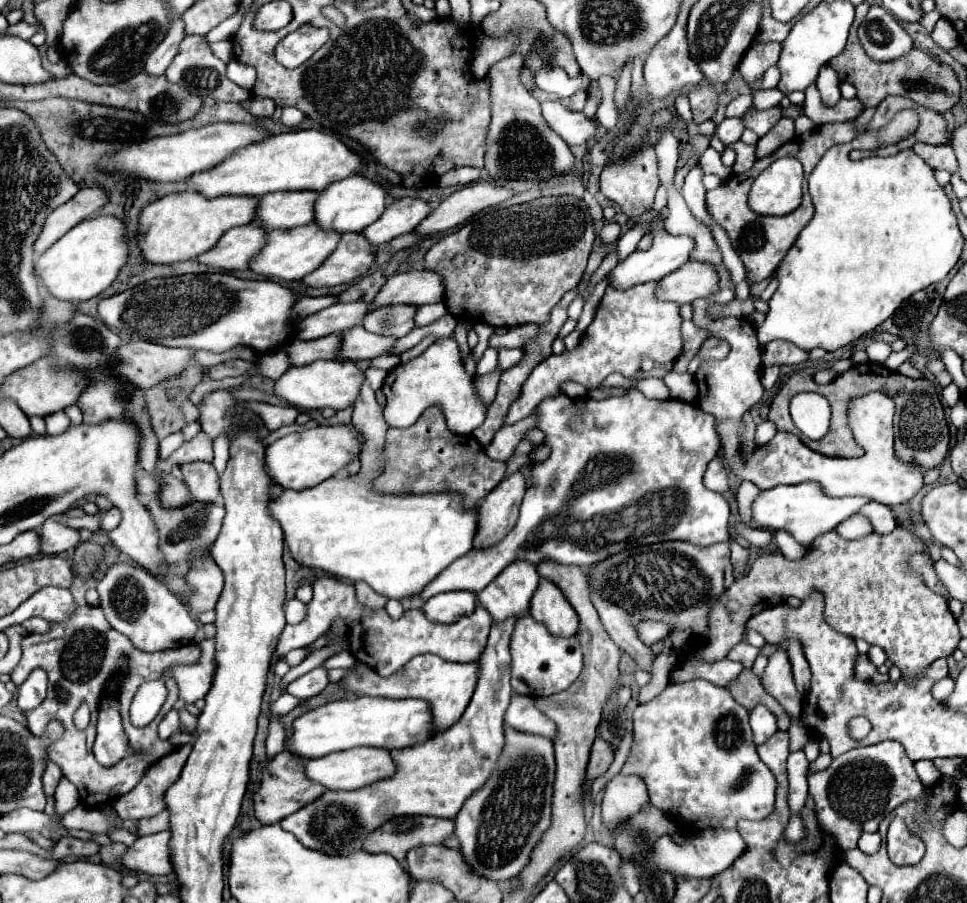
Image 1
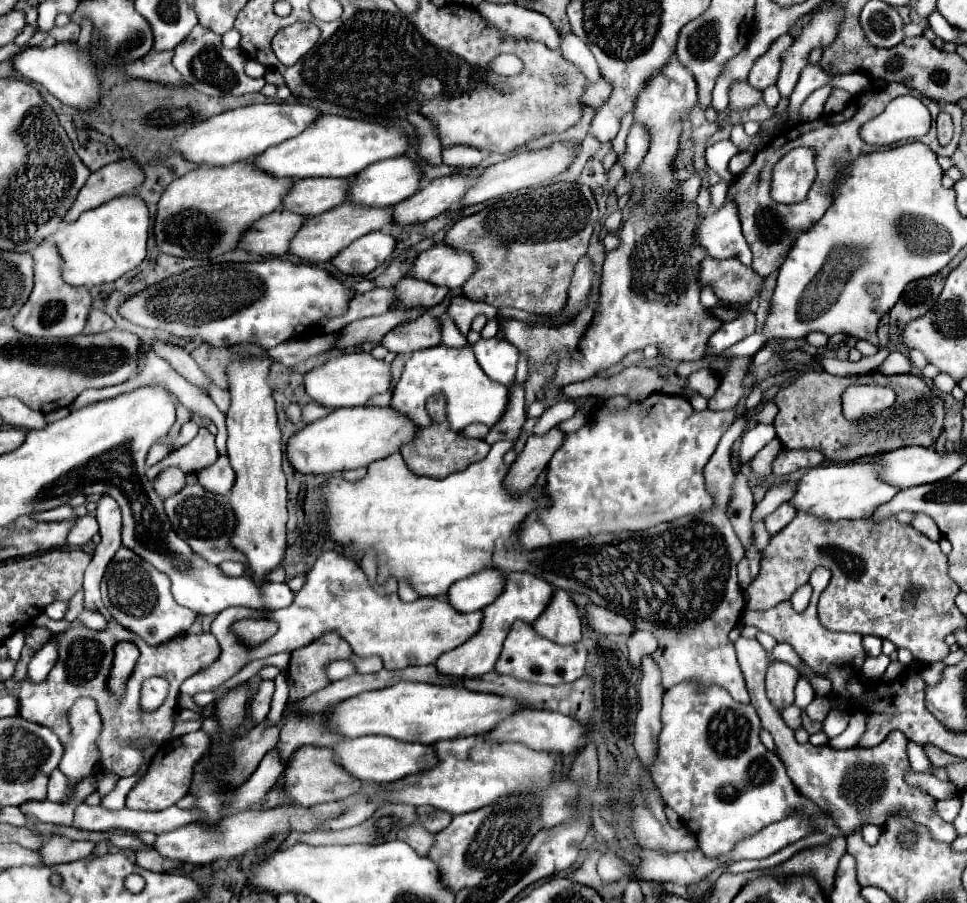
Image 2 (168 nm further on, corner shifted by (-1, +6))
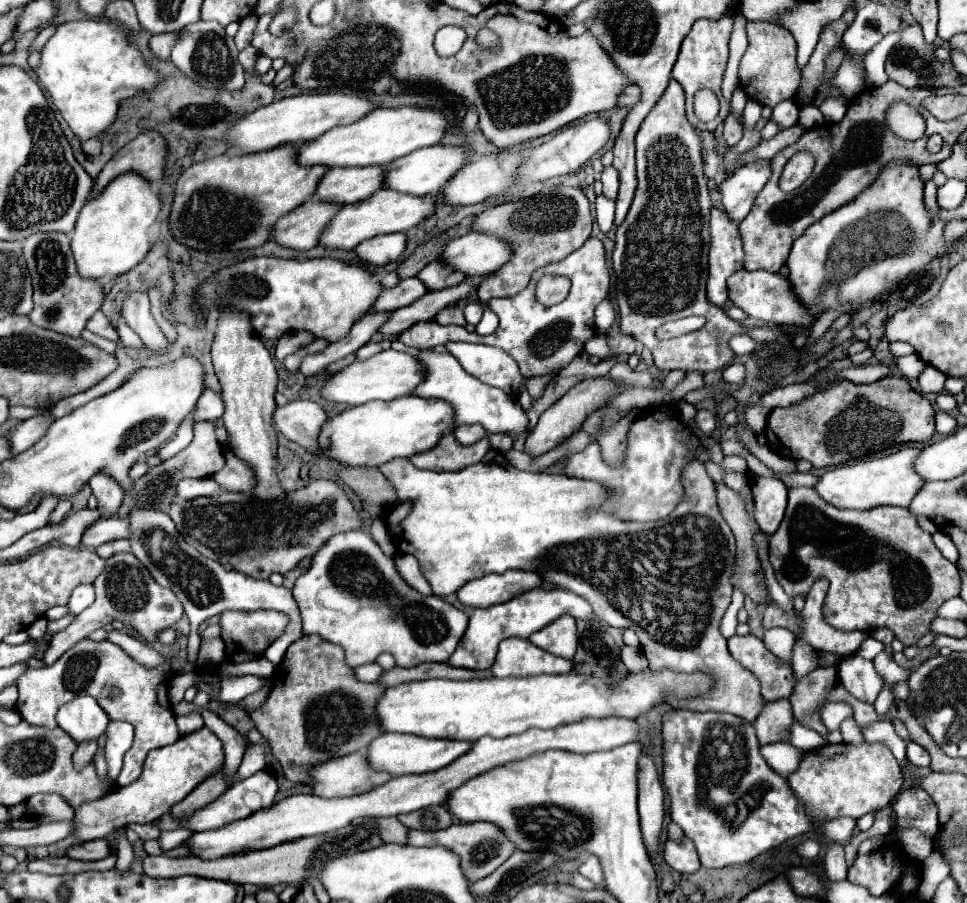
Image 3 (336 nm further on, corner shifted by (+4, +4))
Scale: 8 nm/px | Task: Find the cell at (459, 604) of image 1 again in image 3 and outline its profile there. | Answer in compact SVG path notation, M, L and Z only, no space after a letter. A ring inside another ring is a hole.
M508 570L504 574L488 574L470 580L456 592L456 596L460 604L468 608L488 608L492 604L508 602L516 594L522 594L538 586L544 586L544 582L540 582L536 574L528 574L522 570Z

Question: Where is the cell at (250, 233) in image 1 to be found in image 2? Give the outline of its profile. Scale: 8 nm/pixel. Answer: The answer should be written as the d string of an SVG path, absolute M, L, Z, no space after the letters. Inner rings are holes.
M289 210L271 212L269 216L257 220L253 228L247 230L239 248L259 256L283 256L287 254L293 236L299 232L305 220L307 216Z

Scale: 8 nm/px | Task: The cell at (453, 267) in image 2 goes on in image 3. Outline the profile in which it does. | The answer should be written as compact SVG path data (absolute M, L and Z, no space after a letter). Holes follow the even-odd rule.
M468 232L466 236L450 240L438 260L442 260L452 272L462 272L464 276L484 276L496 272L510 256L510 246L500 238Z

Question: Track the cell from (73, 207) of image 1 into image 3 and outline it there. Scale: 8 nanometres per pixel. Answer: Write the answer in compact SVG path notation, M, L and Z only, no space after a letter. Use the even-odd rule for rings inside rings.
M150 130L140 134L138 138L128 142L128 146L124 146L96 176L90 198L98 196L104 190L104 186L108 186L114 178L126 172L140 174L148 182L160 180L164 172L164 158L166 158L164 138Z

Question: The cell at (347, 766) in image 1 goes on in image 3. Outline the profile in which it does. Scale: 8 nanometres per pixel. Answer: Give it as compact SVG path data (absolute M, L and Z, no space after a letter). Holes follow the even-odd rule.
M382 734L374 738L366 746L366 762L376 772L388 772L390 776L404 776L404 774L426 774L440 770L454 762L460 754L468 750L468 742L448 742L448 740L434 740L434 738L416 738L410 734Z

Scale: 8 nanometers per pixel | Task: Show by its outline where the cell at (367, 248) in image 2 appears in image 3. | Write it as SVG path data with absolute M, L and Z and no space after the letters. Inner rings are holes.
M384 234L360 242L354 252L364 264L384 266L396 260L406 248L406 234Z

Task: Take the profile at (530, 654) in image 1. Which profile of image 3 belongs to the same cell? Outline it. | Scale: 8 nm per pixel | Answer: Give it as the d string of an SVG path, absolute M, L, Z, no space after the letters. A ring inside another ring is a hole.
M506 638L500 642L492 674L496 678L528 678L538 674L570 674L572 660L554 656L524 638Z

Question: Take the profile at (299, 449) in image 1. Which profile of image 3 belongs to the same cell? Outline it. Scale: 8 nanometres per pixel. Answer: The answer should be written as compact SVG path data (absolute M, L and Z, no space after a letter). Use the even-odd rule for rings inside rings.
M402 396L392 402L366 402L356 408L346 408L340 414L328 418L324 428L320 430L318 446L326 452L328 458L344 464L344 466L380 466L392 458L404 456L410 458L412 454L430 450L438 440L440 434L452 428L452 410L446 402L440 400L422 400L416 396Z

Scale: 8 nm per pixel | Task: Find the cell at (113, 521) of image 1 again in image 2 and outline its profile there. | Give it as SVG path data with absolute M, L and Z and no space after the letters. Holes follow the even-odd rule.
M101 496L101 500L97 502L95 518L101 526L101 530L99 530L101 544L93 552L93 560L91 560L89 568L85 570L85 582L83 582L85 608L97 610L105 618L113 620L113 616L109 616L109 610L101 602L99 584L101 584L101 578L105 574L109 560L113 558L113 554L121 546L121 510L119 510L119 504L111 496Z

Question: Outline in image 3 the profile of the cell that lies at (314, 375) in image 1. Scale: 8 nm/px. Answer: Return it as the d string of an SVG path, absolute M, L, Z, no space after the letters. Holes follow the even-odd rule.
M390 348L368 360L354 360L344 370L330 374L328 380L324 382L324 386L320 388L320 396L326 402L336 402L336 404L346 404L346 406L366 404L370 400L388 402L388 400L406 396L414 386L418 386L418 382L422 378L424 378L424 370L414 356L402 354L402 352L396 352Z

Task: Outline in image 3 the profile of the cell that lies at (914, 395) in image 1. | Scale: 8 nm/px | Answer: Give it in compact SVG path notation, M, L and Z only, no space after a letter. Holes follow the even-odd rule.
M886 376L868 386L836 380L788 408L774 408L768 415L765 435L772 452L810 460L814 468L828 468L894 444L928 442L934 434L934 414L934 406L906 378Z

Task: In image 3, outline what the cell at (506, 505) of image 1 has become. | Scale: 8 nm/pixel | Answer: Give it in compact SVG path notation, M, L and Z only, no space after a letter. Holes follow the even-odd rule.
M592 378L592 380L582 380L578 382L572 390L568 390L554 406L550 406L538 420L536 428L528 434L526 438L526 448L524 452L532 458L538 458L546 452L550 452L552 448L560 446L568 436L572 436L576 430L580 430L582 422L586 420L586 416L598 408L602 408L606 404L606 400L610 396L614 396L616 392L616 384L608 378Z

